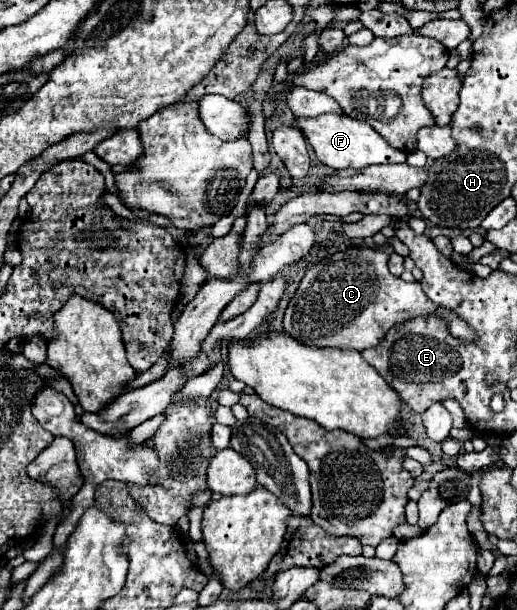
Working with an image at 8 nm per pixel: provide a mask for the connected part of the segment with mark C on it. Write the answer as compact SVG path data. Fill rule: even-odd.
M347 248L345 252L323 258L321 262L323 264L313 264L305 272L295 296L289 300L285 310L287 316L283 316L285 332L303 344L319 348L351 348L363 352L365 348L377 346L395 324L401 324L419 314L435 312L435 304L425 296L419 282L405 282L387 270L387 254L381 250Z

